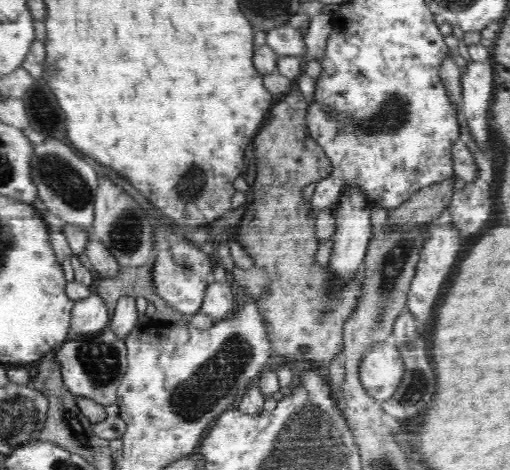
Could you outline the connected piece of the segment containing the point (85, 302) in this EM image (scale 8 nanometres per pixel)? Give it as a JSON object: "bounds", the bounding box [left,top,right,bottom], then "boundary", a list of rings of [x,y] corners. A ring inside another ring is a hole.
{"bounds":[71,293,110,335],"boundary":[[[96,293],[75,302],[72,308],[71,328],[78,335],[104,329],[110,323],[106,302]]]}

